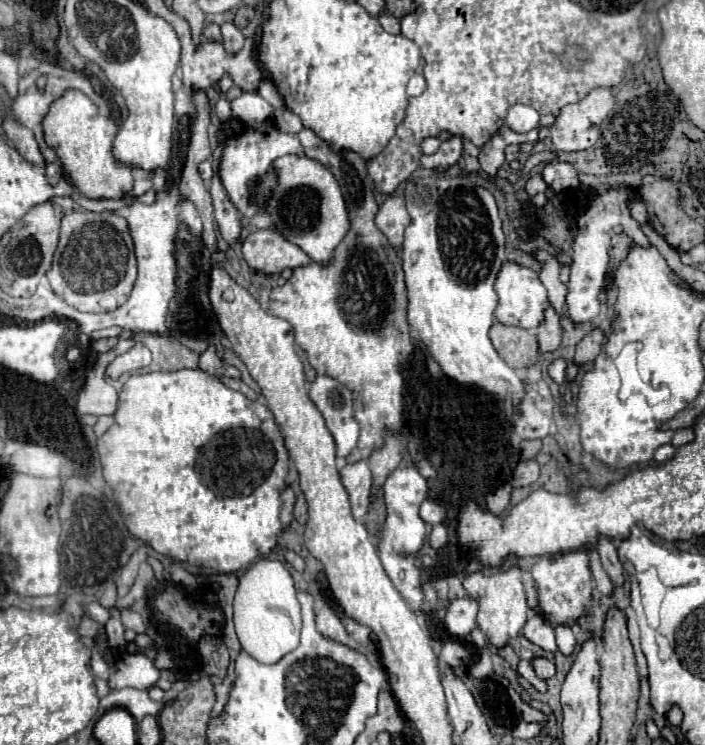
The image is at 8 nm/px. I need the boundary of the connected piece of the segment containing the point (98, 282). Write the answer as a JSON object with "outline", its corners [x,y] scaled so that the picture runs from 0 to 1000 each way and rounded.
{"outline":[[[157,285],[92,287],[84,330],[67,362],[67,373],[78,395],[112,419],[155,419],[169,413],[183,400],[194,373],[194,352],[180,298]]]}

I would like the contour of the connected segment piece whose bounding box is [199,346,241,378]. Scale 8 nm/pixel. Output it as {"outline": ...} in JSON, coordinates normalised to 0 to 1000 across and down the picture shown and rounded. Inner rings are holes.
{"outline":[[[296,464],[285,478],[282,478],[282,494],[288,499],[296,499],[302,505],[328,505],[328,507],[339,507],[339,497],[333,491],[322,491],[308,475],[305,467]]]}

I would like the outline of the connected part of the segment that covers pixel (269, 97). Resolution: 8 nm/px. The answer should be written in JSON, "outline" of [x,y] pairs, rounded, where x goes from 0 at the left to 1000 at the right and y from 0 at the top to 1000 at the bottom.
{"outline":[[[376,107],[376,110],[370,113],[367,126],[370,126],[370,129],[373,129],[373,132],[387,142],[387,145],[404,145],[399,126],[393,123],[393,118],[390,118],[390,113],[387,113],[384,107]]]}

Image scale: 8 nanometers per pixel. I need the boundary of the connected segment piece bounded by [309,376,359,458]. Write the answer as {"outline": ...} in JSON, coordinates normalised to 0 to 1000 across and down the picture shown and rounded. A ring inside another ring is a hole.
{"outline":[[[450,505],[441,515],[438,534],[458,556],[464,577],[475,588],[478,615],[492,615],[509,591],[509,569],[501,558],[498,526],[467,505]]]}

